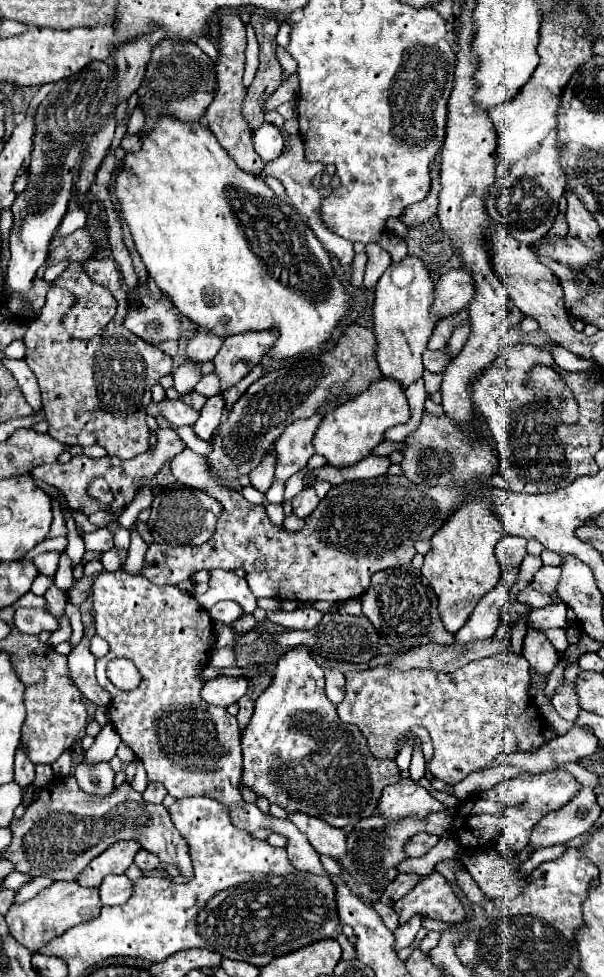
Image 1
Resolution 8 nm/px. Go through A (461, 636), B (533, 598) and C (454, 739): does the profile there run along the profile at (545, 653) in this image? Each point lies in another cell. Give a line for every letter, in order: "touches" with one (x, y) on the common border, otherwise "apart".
A: apart
B: apart
C: touches (526, 660)

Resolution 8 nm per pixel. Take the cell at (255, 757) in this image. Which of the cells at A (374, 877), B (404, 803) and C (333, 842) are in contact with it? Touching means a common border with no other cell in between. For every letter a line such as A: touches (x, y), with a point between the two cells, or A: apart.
A: touches (361, 819)
B: touches (383, 790)
C: touches (319, 817)

